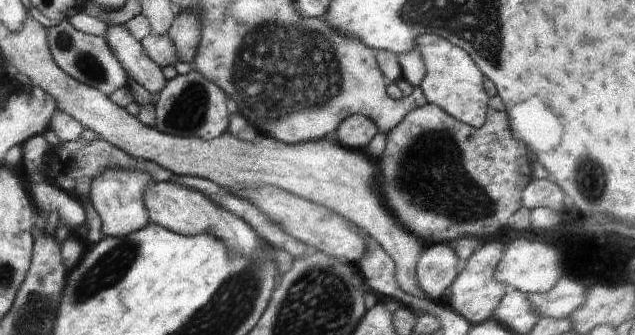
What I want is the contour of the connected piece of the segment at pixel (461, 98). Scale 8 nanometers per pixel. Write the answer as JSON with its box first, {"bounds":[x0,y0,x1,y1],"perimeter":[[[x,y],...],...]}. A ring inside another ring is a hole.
{"bounds":[415,33,488,128],"perimeter":[[[432,33],[418,36],[415,47],[426,66],[426,75],[419,86],[428,103],[441,106],[446,113],[474,128],[482,127],[488,111],[488,95],[484,91],[484,75],[478,69],[477,62],[461,47]]]}

